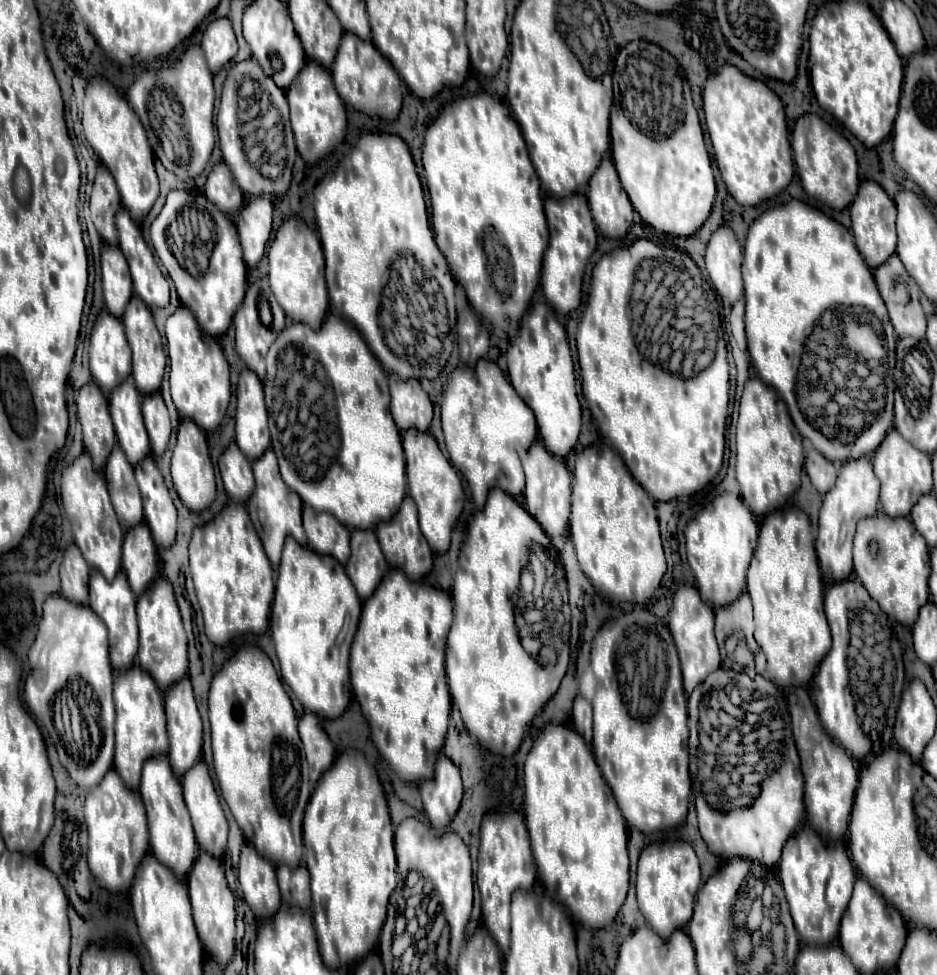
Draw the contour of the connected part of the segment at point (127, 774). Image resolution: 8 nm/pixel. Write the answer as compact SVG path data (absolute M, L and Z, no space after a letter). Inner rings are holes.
M140 667L118 671L118 677L114 677L114 705L116 705L114 771L132 791L136 791L140 785L142 763L150 757L166 755L168 733L166 733L166 717L164 717L162 701L164 701L162 691L156 687L154 679Z

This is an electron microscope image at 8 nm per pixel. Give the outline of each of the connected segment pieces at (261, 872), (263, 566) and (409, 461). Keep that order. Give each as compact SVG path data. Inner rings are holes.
M246 843L240 853L238 881L242 887L242 897L256 919L272 917L280 909L276 869L270 859L258 855L250 843Z
M230 501L212 523L194 529L190 575L210 643L224 647L238 635L266 633L270 601L274 599L274 573L242 503Z
M408 429L404 433L404 455L406 455L406 473L408 473L408 495L418 507L420 531L426 537L428 545L436 553L446 553L452 539L452 529L464 507L464 489L460 477L456 475L450 461L442 455L436 439L430 433L420 433Z

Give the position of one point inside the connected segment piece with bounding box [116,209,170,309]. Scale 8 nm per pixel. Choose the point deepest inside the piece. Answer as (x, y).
(149, 284)

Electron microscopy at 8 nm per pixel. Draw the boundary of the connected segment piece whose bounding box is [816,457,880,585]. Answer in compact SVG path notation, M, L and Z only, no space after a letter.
M868 457L846 461L838 471L838 481L830 493L824 495L820 515L818 515L818 537L816 537L816 555L826 585L840 583L852 575L852 537L856 523L860 519L872 517L878 513L878 493L880 481L872 471Z

